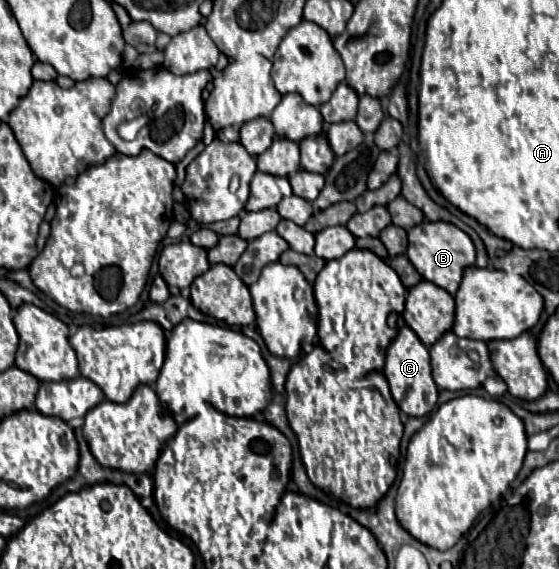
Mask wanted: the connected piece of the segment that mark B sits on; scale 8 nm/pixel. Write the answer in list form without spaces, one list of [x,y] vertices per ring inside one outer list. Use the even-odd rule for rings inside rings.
[[[426,220],[408,230],[408,242],[410,244],[408,244],[406,256],[410,258],[414,268],[422,274],[422,278],[438,284],[450,294],[456,294],[464,268],[472,266],[476,258],[476,250],[474,250],[470,236],[450,222],[428,222]]]

